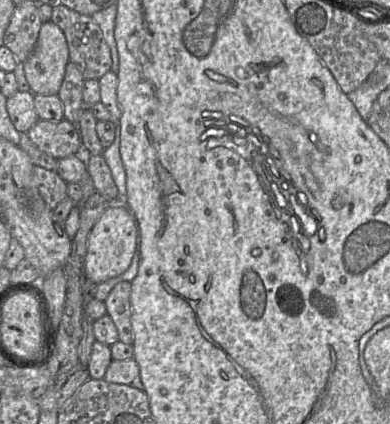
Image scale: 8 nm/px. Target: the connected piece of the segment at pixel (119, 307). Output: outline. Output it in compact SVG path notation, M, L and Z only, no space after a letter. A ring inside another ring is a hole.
M121 281L114 286L105 300L107 314L113 320L119 341L133 345L131 325L131 282Z

